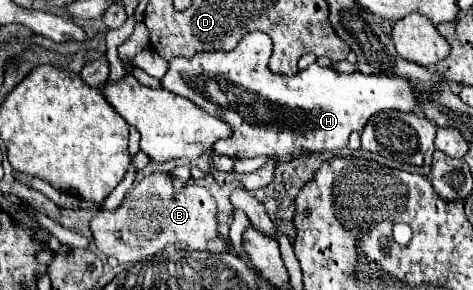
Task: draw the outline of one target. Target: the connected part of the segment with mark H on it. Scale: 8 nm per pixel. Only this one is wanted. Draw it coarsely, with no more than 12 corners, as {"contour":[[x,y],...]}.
{"contour":[[250,32],[174,58],[162,86],[228,122],[232,158],[346,148],[382,110],[418,110],[408,78],[268,68]]}

